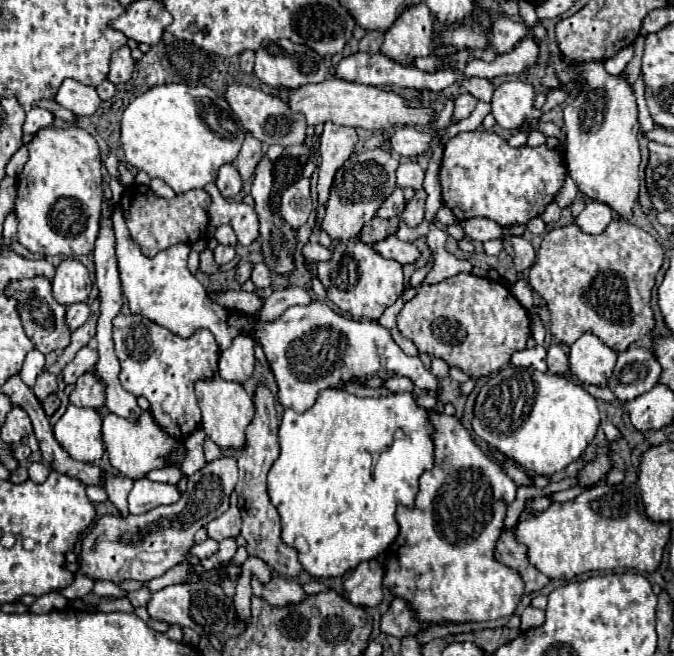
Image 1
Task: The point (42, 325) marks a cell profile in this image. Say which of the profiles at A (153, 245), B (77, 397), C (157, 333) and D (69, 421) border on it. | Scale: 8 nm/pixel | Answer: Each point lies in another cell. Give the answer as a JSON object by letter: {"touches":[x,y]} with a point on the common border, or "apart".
{"A":"apart","B":"apart","C":"apart","D":"apart"}

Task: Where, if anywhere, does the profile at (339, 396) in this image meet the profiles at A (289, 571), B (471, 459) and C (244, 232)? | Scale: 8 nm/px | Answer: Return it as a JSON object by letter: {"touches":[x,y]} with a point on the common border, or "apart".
{"A":{"touches":[268,492]},"B":{"touches":[397,528]},"C":"apart"}

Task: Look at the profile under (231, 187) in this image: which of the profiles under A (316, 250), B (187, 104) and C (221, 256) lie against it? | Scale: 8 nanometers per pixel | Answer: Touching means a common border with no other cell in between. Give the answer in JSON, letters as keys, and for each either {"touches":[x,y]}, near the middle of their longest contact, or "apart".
{"A":"apart","B":{"touches":[219,167]},"C":"apart"}

